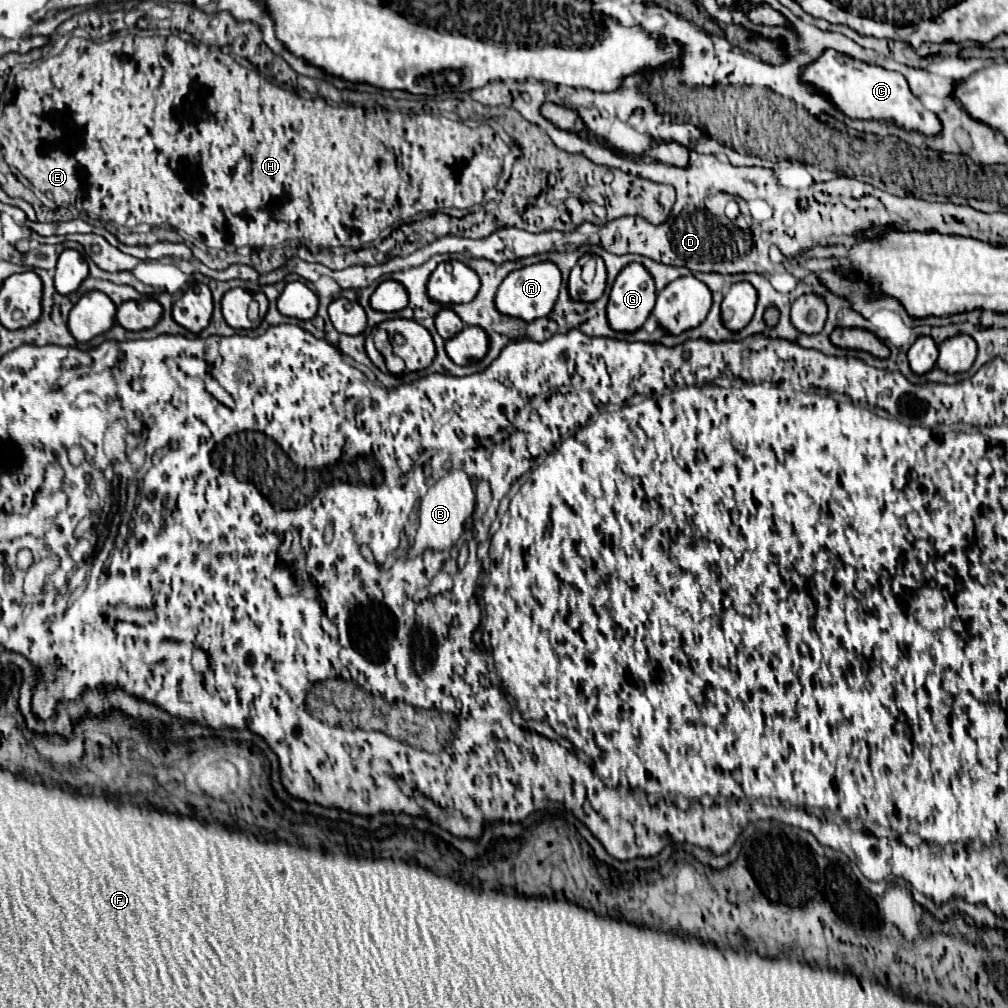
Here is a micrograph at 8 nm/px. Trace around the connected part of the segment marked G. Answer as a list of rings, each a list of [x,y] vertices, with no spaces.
[[[628,264],[614,280],[608,300],[608,322],[618,332],[634,332],[642,328],[654,304],[654,278],[642,264]]]

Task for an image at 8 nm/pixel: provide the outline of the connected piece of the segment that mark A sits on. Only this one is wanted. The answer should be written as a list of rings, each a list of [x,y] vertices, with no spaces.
[[[546,260],[546,262],[524,266],[520,270],[510,272],[504,278],[504,282],[500,284],[498,294],[496,294],[496,308],[502,314],[514,316],[514,318],[524,318],[526,322],[532,322],[544,314],[550,314],[552,306],[556,304],[558,292],[560,292],[560,284],[562,284],[562,274],[554,262]]]

